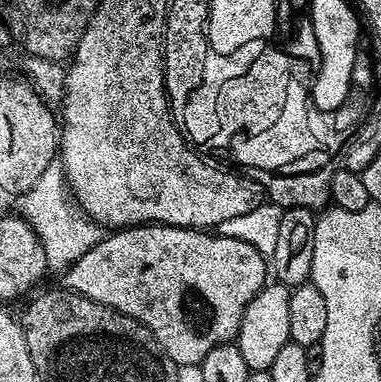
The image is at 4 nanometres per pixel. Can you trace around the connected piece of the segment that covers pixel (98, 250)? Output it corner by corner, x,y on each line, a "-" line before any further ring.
170,223
126,226
109,235
98,240
72,268
64,269
64,287
68,291
140,320
178,366
200,365
203,357
215,350
215,346
236,341
245,307
267,283
267,260
259,250
255,250
255,246
239,238
210,234
200,228
177,228

